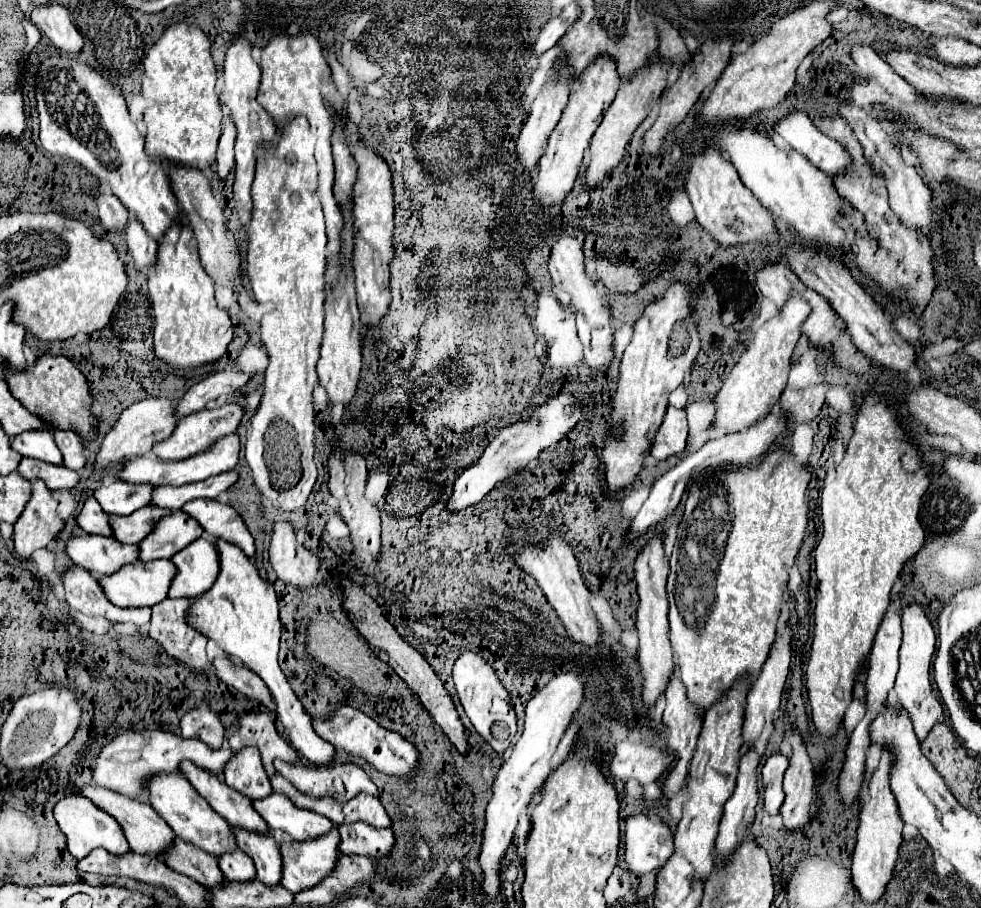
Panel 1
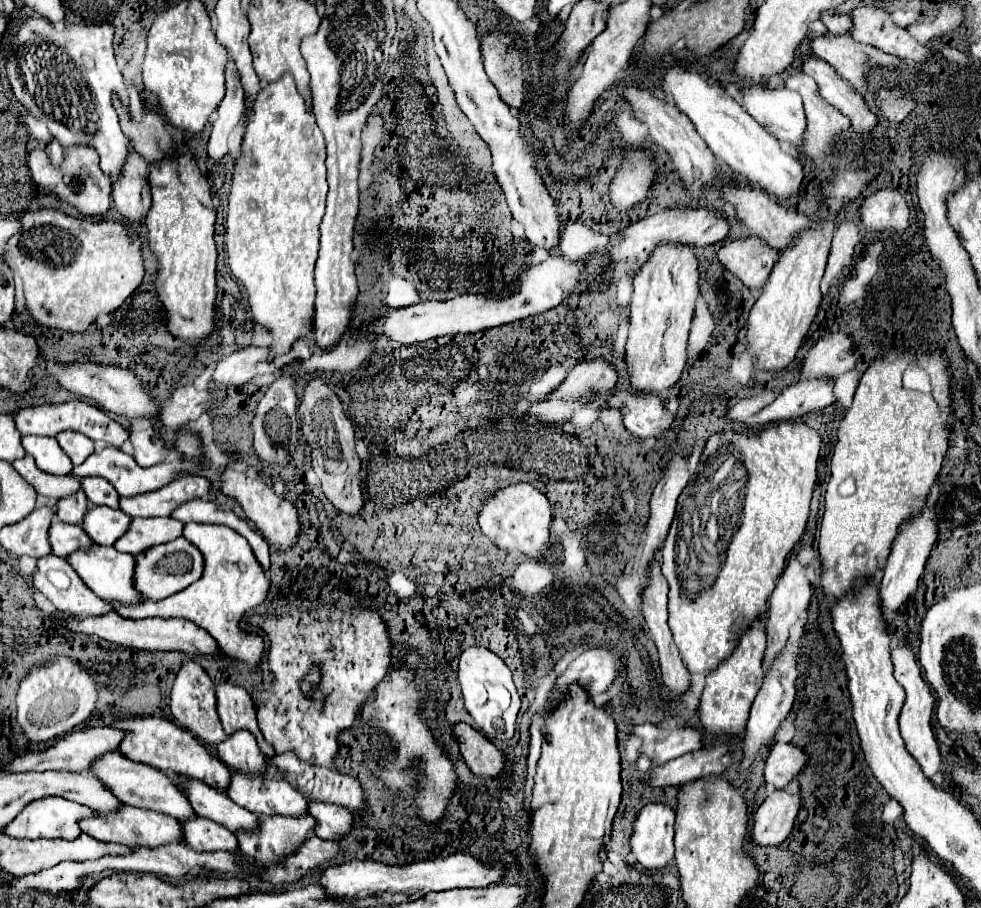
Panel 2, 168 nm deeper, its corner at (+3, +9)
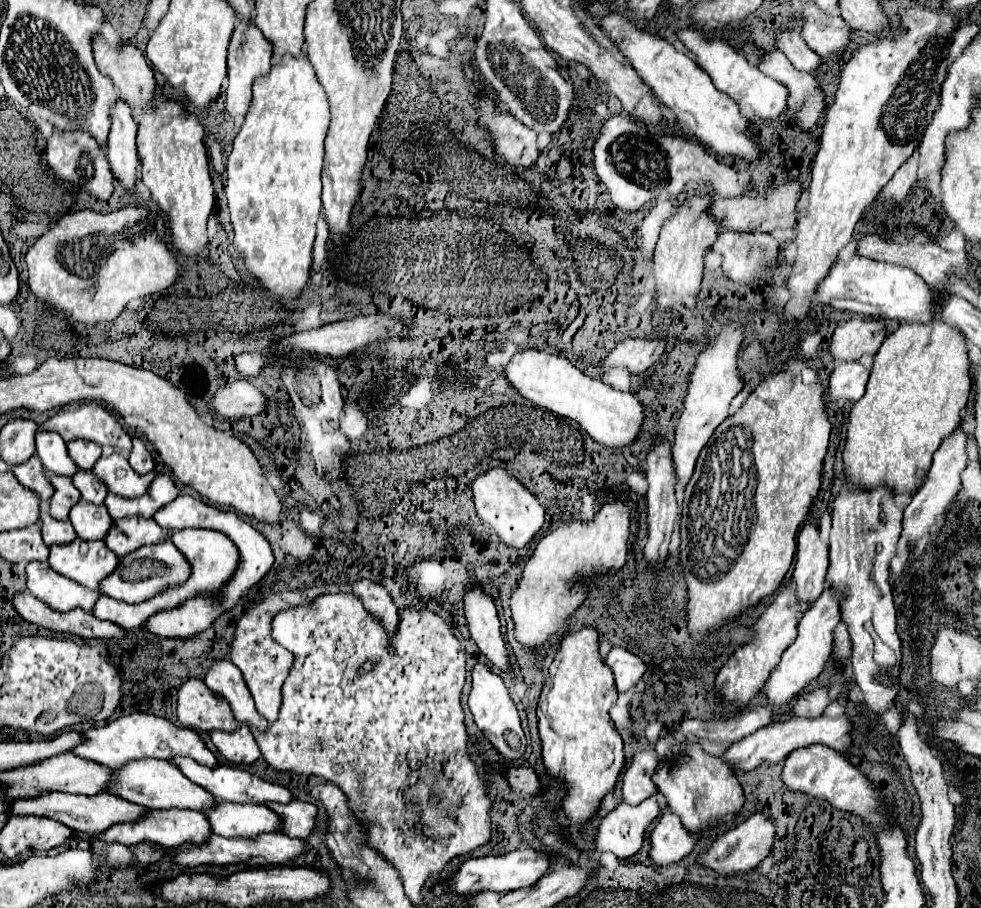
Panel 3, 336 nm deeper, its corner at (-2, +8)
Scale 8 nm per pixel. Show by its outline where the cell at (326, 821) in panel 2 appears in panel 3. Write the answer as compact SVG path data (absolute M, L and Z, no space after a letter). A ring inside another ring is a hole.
M294 799L294 803L288 803L286 807L276 807L274 811L278 811L282 815L282 819L286 817L284 833L290 837L308 839L310 833L316 829L318 807L314 803L304 803L304 801Z

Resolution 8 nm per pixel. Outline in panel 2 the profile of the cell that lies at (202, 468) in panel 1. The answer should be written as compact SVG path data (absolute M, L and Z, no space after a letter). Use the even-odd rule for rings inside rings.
M105 448L97 454L91 454L81 466L75 466L73 468L73 474L77 478L85 478L85 476L101 476L105 478L115 490L119 496L137 496L137 494L145 494L145 492L151 492L151 490L159 490L161 486L169 484L173 478L177 478L177 474L185 472L185 470L191 470L191 468L201 468L199 464L189 464L181 458L177 458L175 462L161 462L157 466L151 466L151 468L141 468L137 466L137 462L133 460L133 456L117 450L117 448Z

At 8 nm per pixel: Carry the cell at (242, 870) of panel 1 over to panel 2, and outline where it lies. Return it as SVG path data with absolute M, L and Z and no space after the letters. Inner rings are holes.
M193 816L181 822L181 840L185 840L185 844L197 852L213 852L213 850L231 852L237 848L237 838L233 832L201 816Z

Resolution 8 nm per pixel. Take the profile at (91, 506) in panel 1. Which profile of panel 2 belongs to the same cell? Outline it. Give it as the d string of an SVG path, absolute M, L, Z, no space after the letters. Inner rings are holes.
M77 490L75 494L61 498L55 508L55 516L67 524L81 524L85 512L87 512L87 498L83 490Z

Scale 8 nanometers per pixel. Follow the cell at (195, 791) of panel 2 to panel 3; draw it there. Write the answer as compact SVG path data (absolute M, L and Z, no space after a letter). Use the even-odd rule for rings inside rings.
M138 759L134 763L128 763L126 767L120 767L114 771L114 783L108 787L108 791L122 795L126 801L132 803L140 803L144 807L150 809L192 809L192 811L210 811L216 807L216 799L214 795L210 795L204 787L198 787L196 783L192 783L186 775L182 775L182 771L178 767L174 767L174 763L170 761L158 761L158 759Z

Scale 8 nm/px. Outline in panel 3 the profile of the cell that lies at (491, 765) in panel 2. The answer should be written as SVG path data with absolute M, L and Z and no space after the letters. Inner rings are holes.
M526 765L508 767L502 771L502 775L516 793L522 793L522 795L538 795L540 793L538 775L534 773L532 767L526 767Z

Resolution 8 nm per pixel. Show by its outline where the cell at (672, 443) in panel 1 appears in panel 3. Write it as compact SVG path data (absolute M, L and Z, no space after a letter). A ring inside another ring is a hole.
M524 349L506 365L506 377L513 391L532 401L536 407L580 423L596 443L608 447L626 447L634 443L642 431L646 409L632 391L618 391L598 377L588 377L562 355Z

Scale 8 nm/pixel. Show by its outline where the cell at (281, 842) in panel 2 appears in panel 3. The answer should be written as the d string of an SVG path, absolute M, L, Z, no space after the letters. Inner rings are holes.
M218 803L210 815L210 825L216 835L256 839L264 833L278 833L282 817L266 805L254 807L252 803Z

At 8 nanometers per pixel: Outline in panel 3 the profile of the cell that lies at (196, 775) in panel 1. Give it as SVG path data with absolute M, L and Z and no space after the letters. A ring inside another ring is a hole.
M132 713L126 717L118 717L102 727L90 729L84 735L86 735L86 743L74 747L74 753L82 755L84 759L94 759L110 769L120 769L128 761L146 759L146 757L164 759L164 761L170 761L174 757L190 757L190 759L198 761L200 765L218 767L216 755L206 747L206 743L198 735L198 731L186 729L186 727L176 727L174 723L170 723L168 719L158 717L158 715Z

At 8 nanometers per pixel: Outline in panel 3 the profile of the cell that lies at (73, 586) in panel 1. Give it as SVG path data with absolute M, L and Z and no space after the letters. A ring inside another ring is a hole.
M32 561L26 567L28 573L28 591L50 605L50 609L72 611L76 607L84 611L92 611L100 593L82 587L80 583L56 573L48 561Z

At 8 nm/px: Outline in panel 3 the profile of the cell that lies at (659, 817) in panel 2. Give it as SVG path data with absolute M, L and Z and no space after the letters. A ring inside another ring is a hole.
M666 811L652 829L648 841L650 841L648 849L650 861L654 865L670 865L680 861L692 851L696 837L684 829L676 813Z

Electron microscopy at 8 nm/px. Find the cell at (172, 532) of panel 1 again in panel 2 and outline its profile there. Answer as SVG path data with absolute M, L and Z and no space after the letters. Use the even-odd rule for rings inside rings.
M133 518L129 530L115 542L115 548L125 554L139 554L155 544L165 544L181 536L183 522L173 518Z

